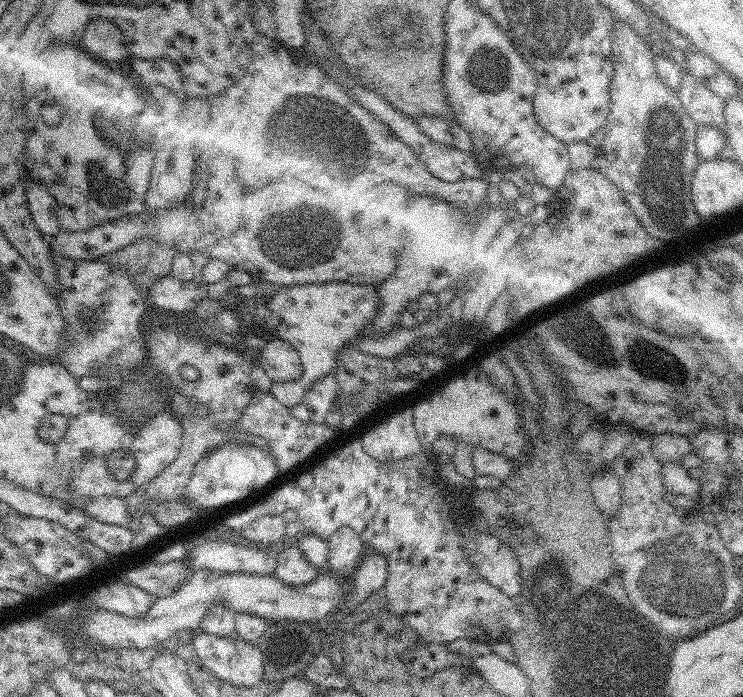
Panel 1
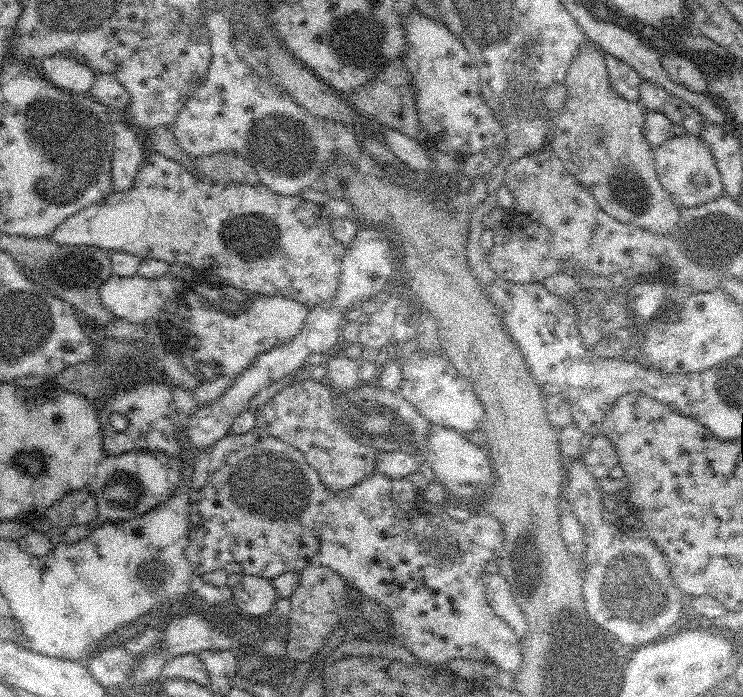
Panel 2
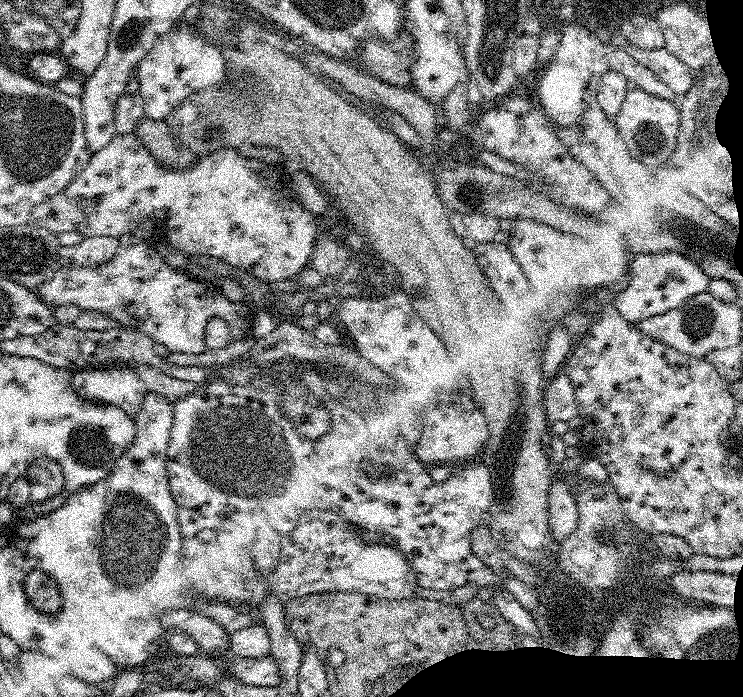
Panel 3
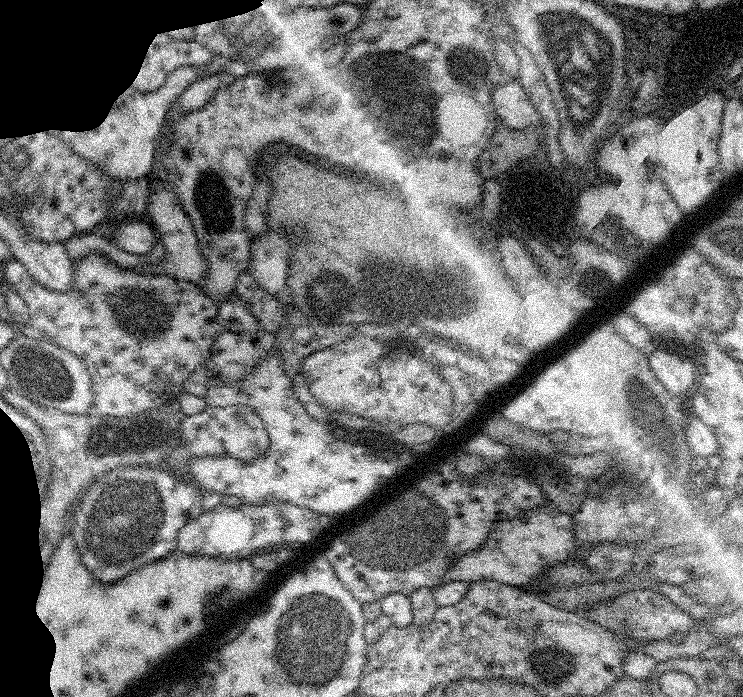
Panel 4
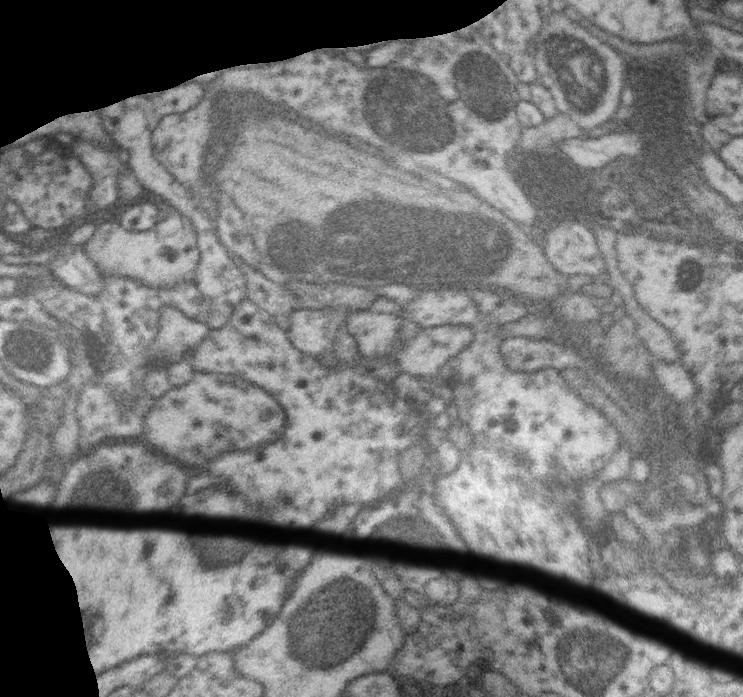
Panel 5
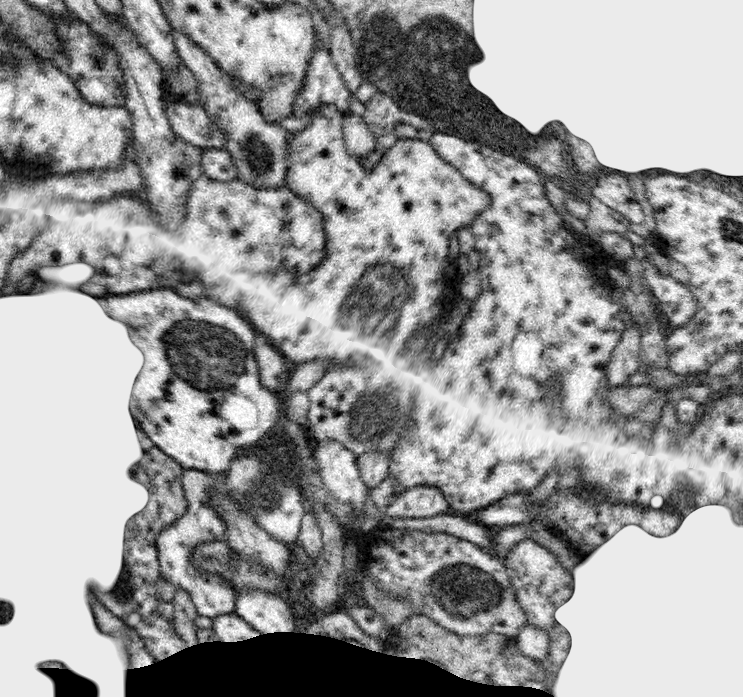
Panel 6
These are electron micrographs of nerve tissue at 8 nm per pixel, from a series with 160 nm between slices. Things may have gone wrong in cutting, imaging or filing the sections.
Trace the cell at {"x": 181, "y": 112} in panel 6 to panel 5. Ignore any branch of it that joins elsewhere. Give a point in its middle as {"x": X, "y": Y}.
{"x": 177, "y": 331}

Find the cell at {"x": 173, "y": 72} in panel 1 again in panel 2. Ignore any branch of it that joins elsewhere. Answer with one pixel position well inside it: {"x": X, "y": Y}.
{"x": 107, "y": 90}

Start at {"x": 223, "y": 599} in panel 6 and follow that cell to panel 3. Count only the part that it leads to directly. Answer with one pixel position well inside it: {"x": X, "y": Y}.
{"x": 114, "y": 548}

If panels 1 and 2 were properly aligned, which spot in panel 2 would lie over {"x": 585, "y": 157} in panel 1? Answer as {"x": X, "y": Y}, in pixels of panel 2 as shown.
{"x": 538, "y": 149}

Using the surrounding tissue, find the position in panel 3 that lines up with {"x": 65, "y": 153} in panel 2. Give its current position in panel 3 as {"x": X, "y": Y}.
{"x": 27, "y": 139}

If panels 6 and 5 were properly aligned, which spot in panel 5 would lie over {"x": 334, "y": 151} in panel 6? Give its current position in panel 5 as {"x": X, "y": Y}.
{"x": 274, "y": 341}

